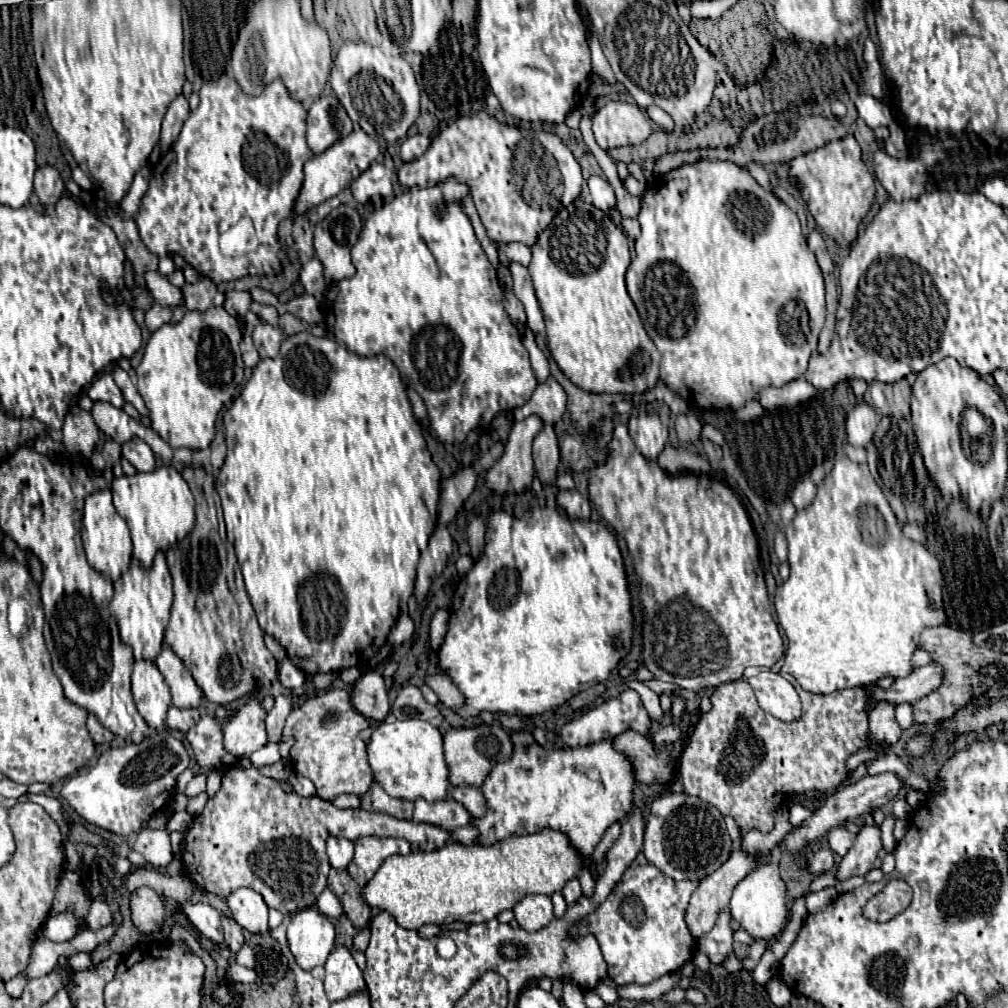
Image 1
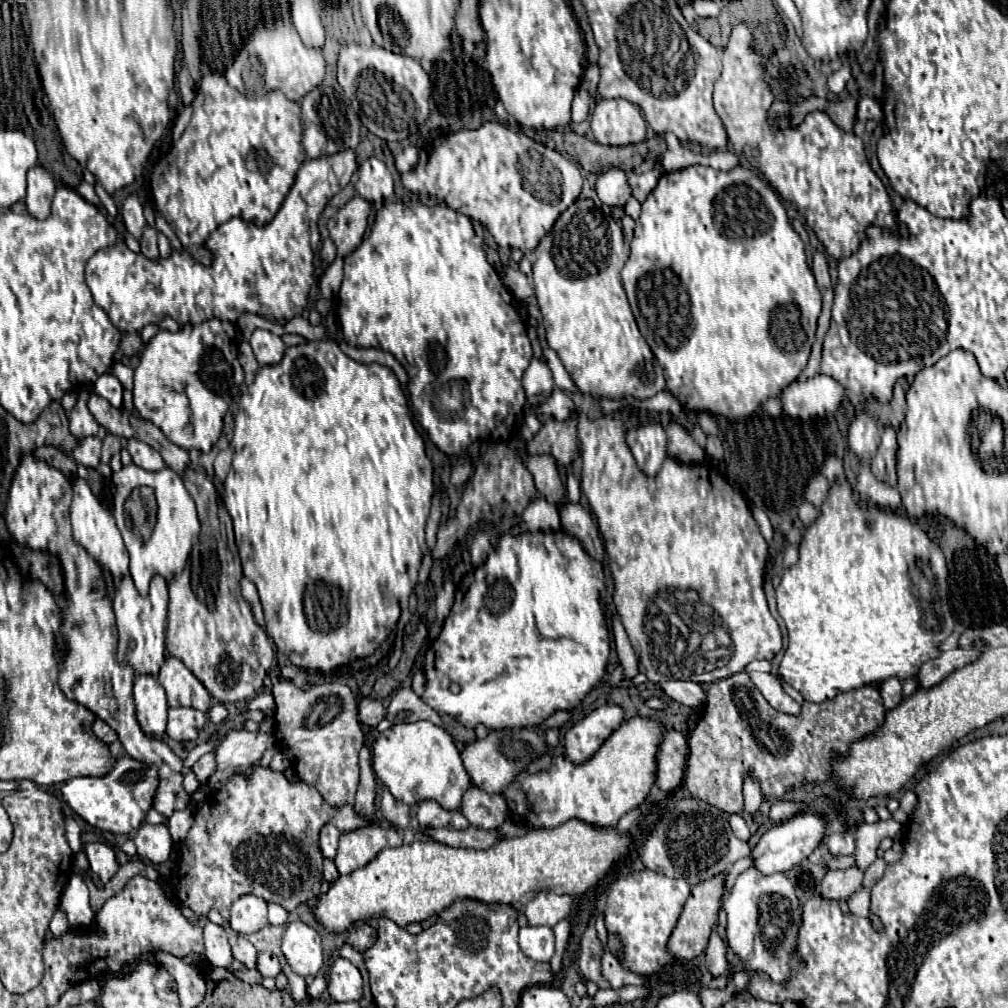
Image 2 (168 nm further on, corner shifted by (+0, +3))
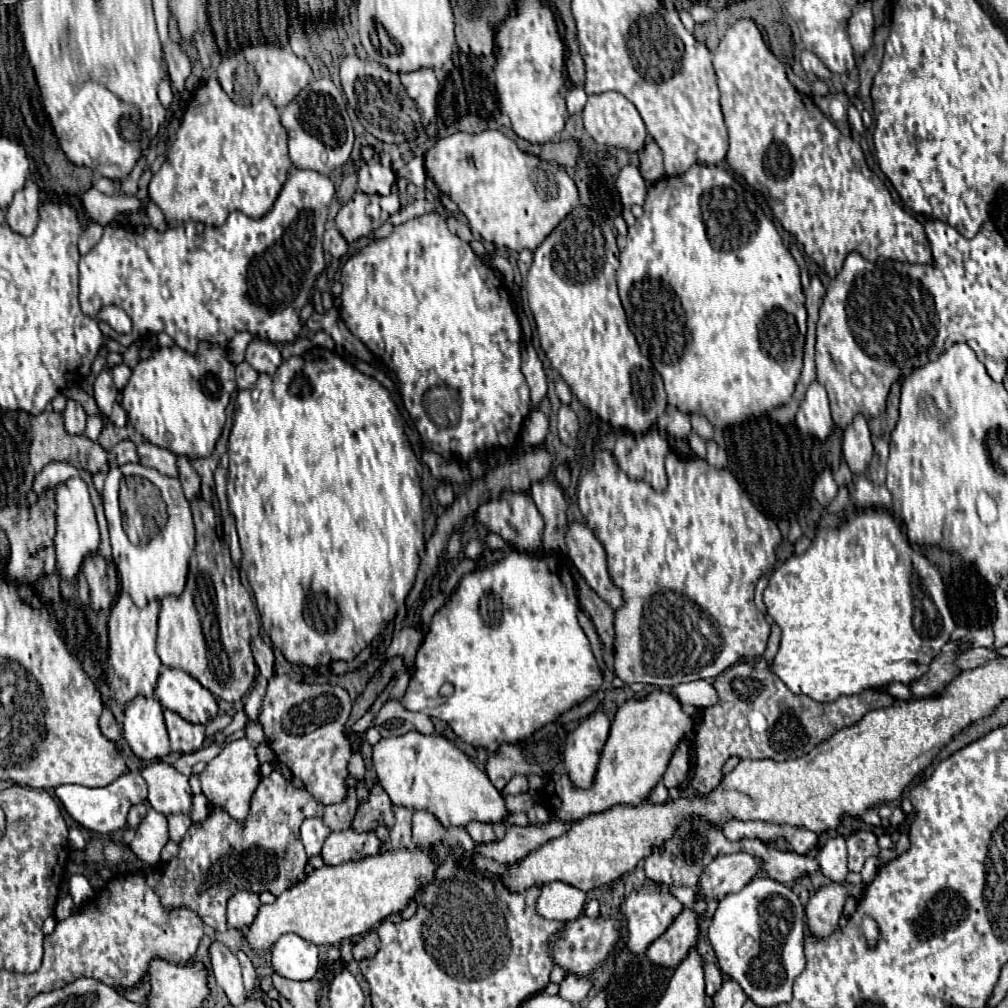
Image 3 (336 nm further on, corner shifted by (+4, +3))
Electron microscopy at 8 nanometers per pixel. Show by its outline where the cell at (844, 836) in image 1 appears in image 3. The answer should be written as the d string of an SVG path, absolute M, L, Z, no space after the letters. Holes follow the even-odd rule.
M837 835L825 843L825 847L819 851L817 857L821 865L821 873L829 877L833 883L843 883L849 869L847 869L847 847L845 837Z

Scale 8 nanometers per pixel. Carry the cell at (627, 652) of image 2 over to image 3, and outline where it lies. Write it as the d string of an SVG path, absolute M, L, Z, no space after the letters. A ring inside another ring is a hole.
M573 523L567 529L567 549L569 559L575 563L587 585L595 589L613 609L623 605L623 593L613 585L607 571L607 555L603 545L591 533L589 527Z

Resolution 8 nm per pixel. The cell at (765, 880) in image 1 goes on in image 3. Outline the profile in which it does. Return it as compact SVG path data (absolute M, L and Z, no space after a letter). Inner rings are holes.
M755 877L739 893L723 897L709 925L719 969L735 979L757 1007L791 1001L791 987L805 969L805 909L797 895L769 877Z

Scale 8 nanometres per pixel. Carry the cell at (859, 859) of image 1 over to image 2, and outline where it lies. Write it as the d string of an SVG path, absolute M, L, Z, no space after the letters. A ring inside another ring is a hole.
M857 865L843 871L827 871L827 875L821 881L821 897L835 901L847 899L861 887L861 881L863 881L863 869L859 869Z

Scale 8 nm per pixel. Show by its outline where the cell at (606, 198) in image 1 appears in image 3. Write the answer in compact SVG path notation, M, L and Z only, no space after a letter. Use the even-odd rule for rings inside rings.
M625 165L617 177L617 191L623 207L631 207L633 203L643 205L647 197L647 181L641 175L639 167Z

